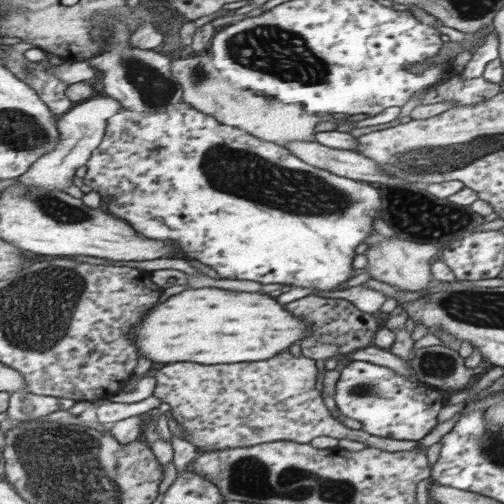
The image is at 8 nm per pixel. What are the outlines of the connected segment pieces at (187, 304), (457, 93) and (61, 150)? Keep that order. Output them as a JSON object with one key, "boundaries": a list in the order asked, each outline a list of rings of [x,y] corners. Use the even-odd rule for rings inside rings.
{"boundaries":[[[[218,288],[184,290],[170,296],[134,332],[137,350],[142,350],[144,358],[160,364],[256,362],[272,358],[274,354],[290,348],[294,342],[302,342],[302,338],[311,335],[308,324],[302,324],[286,312],[274,298]]],[[[454,76],[438,85],[437,89],[426,94],[421,104],[454,102],[454,107],[472,106],[490,100],[500,93],[500,85],[488,82],[483,76],[466,80]]],[[[97,95],[85,101],[74,104],[58,121],[60,144],[41,158],[18,180],[25,187],[40,187],[49,191],[66,191],[73,184],[72,179],[78,168],[85,166],[92,156],[92,151],[98,148],[105,135],[108,119],[114,116],[123,106],[111,96]]]]}

